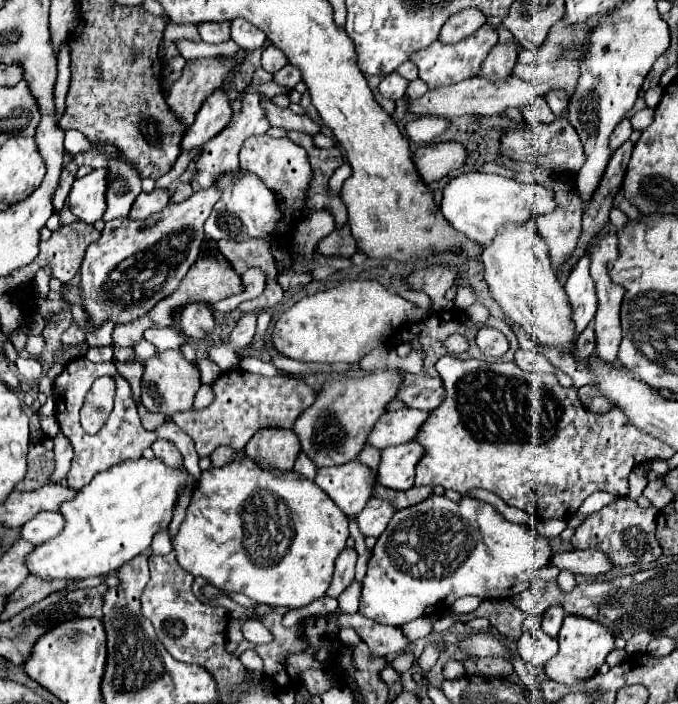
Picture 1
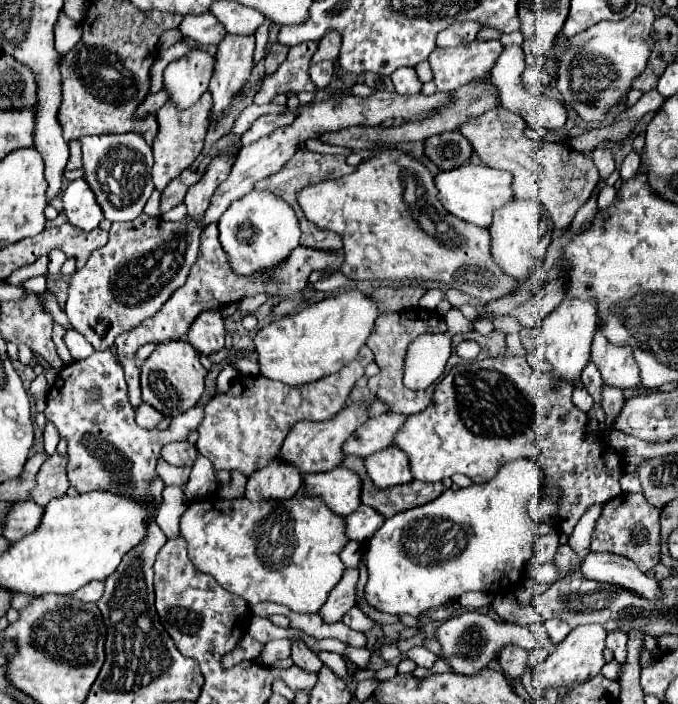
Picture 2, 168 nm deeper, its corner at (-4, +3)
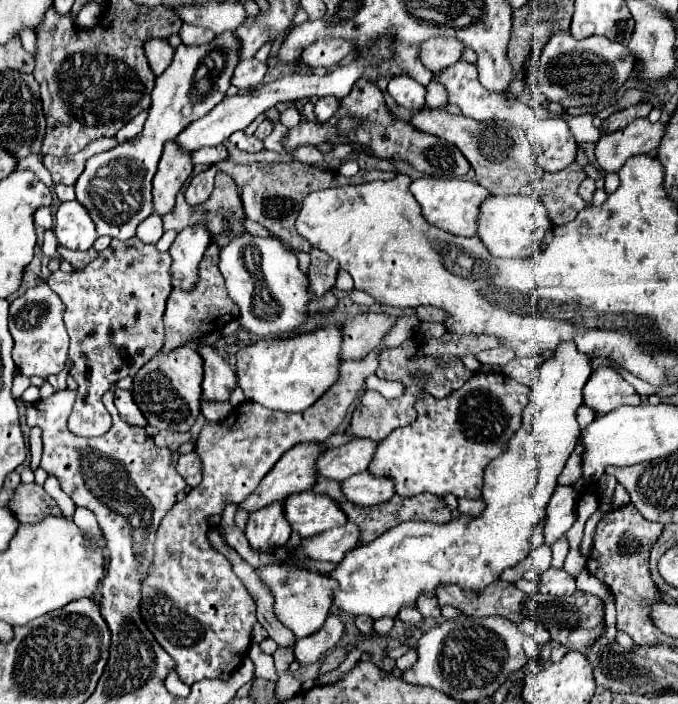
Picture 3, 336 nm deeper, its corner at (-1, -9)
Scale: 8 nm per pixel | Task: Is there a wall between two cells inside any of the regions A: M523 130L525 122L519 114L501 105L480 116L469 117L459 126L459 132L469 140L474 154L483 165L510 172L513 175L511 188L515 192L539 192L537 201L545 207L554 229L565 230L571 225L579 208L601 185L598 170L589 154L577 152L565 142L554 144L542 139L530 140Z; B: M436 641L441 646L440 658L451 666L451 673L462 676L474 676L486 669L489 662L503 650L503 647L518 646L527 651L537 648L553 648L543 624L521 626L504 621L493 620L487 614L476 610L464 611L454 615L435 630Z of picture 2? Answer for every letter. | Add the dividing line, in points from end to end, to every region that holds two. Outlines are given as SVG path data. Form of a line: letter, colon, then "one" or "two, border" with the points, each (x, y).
A: one
B: one

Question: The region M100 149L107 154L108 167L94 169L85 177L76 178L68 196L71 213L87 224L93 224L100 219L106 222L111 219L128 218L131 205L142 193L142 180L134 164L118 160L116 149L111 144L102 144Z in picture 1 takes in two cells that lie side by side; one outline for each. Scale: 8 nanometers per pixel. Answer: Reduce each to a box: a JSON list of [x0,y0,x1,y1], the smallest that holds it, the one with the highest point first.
[[100,144,142,222],[68,169,108,224]]

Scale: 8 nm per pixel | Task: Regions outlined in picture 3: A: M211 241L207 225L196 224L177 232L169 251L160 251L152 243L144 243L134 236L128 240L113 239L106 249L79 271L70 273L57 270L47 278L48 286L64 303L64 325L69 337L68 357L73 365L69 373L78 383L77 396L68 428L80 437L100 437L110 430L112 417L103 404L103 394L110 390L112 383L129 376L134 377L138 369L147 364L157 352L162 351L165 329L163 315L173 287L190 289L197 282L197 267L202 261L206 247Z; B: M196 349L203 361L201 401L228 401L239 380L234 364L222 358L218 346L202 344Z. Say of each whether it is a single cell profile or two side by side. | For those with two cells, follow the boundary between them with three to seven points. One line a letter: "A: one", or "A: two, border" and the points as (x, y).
A: two, border (169, 251), (171, 256), (171, 283), (173, 286)
B: one

